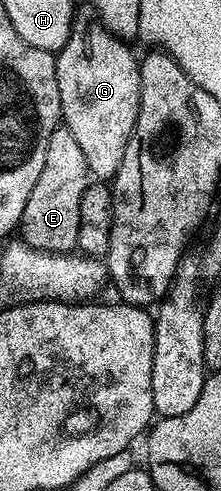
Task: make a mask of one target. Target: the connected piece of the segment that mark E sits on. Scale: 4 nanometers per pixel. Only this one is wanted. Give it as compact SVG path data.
M58 127L51 135L51 143L47 143L43 172L39 174L31 196L27 198L27 207L23 207L20 240L48 253L74 252L79 239L79 205L90 180L87 159L83 159L83 150L79 148L78 141L71 135L71 131Z

